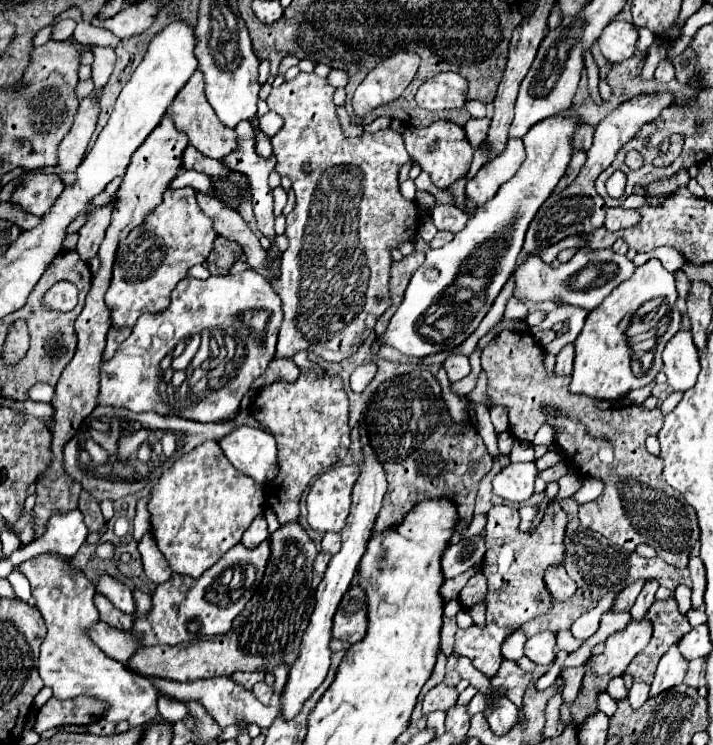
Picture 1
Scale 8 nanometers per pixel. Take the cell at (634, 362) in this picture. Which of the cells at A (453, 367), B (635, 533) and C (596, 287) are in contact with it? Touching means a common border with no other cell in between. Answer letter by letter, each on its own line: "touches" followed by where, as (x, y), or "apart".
A: apart
B: touches (578, 393)
C: touches (613, 289)

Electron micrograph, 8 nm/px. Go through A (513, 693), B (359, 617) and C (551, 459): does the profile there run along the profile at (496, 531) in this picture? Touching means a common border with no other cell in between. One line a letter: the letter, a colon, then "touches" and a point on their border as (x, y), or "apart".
A: touches (498, 668)
B: apart
C: apart

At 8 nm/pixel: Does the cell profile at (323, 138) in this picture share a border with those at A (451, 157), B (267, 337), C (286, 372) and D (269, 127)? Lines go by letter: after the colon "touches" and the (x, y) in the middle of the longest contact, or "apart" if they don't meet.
A: touches (405, 145)
B: touches (281, 321)
C: touches (282, 358)
D: touches (280, 117)

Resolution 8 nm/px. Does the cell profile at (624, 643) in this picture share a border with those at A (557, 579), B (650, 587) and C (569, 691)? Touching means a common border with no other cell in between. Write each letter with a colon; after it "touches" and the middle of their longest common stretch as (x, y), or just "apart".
A: apart
B: touches (638, 619)
C: touches (579, 689)

